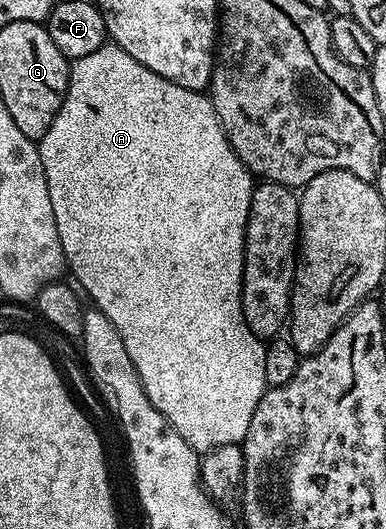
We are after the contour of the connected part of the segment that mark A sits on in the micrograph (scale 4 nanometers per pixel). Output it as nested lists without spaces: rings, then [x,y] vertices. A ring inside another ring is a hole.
[[[109,41],[104,47],[95,49],[95,53],[87,53],[87,57],[79,57],[70,62],[69,84],[63,105],[59,113],[55,113],[55,121],[51,121],[51,129],[47,129],[45,136],[39,140],[39,150],[43,173],[47,177],[51,209],[55,213],[55,229],[59,229],[59,245],[63,245],[68,270],[73,270],[77,278],[76,286],[86,296],[89,294],[93,298],[92,306],[103,312],[107,321],[115,325],[115,329],[119,329],[119,337],[123,337],[123,345],[127,345],[131,365],[135,365],[135,373],[151,405],[155,405],[155,409],[167,417],[179,437],[183,437],[183,441],[187,441],[187,445],[191,445],[198,453],[214,451],[223,445],[244,444],[247,425],[251,425],[251,417],[255,417],[255,409],[267,390],[264,365],[266,344],[247,325],[241,304],[245,230],[255,177],[245,168],[243,161],[239,161],[235,149],[231,149],[208,94],[183,89],[183,85],[175,85],[175,81],[167,81],[167,77],[151,73],[147,65],[139,65],[131,53]]]

